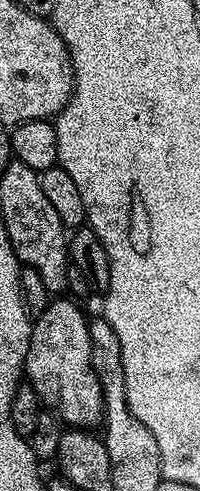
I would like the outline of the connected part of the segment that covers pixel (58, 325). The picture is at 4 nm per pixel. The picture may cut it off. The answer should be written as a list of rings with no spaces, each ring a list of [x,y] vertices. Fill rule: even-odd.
[[[70,298],[51,299],[50,305],[33,321],[24,376],[34,388],[39,400],[63,425],[90,430],[95,427],[93,424],[96,426],[102,424],[102,391],[100,379],[97,378],[96,370],[92,366],[88,316],[85,316],[73,303],[77,304]]]

